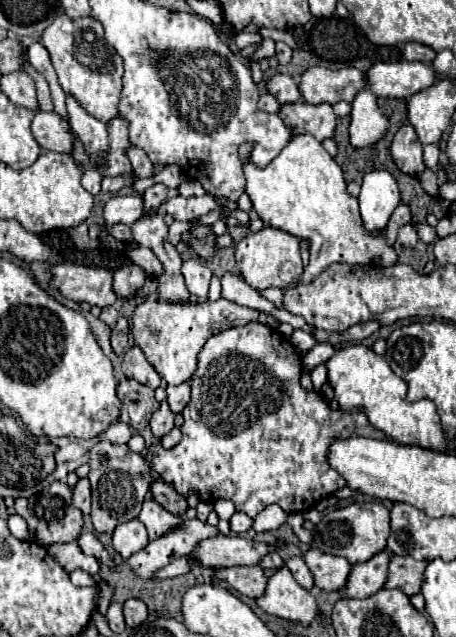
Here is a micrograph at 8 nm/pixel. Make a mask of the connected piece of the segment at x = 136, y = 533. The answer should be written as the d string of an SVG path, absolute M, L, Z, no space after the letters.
M132 519L132 521L118 525L114 529L112 545L122 557L130 557L132 553L136 553L148 545L146 527L138 519Z

